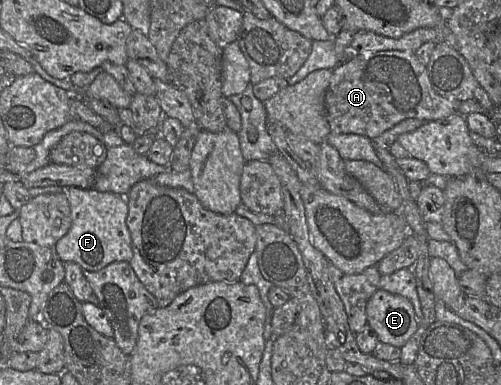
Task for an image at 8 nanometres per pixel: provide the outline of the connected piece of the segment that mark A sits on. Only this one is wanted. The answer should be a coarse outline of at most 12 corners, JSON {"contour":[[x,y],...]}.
{"contour":[[415,52],[333,69],[331,134],[371,140],[406,119],[460,114]]}

